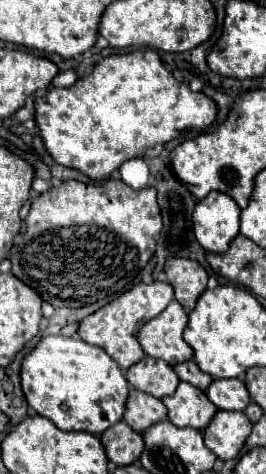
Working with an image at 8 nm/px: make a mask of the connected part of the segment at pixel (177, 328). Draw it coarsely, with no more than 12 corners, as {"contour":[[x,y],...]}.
{"contour":[[174,300],[140,328],[148,356],[170,366],[192,360],[182,338],[188,314]]}

